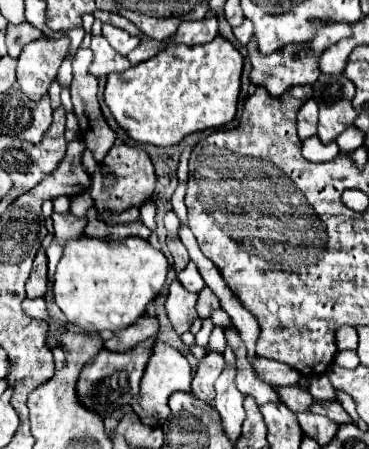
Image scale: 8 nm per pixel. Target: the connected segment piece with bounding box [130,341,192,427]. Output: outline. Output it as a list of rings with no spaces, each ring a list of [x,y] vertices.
[[[158,341],[154,345],[150,361],[148,361],[148,365],[144,369],[144,375],[142,375],[142,381],[140,381],[140,391],[130,401],[130,405],[132,405],[134,413],[140,417],[142,423],[146,423],[150,427],[162,427],[162,423],[170,415],[168,397],[172,393],[176,393],[176,391],[190,391],[190,381],[192,381],[192,373],[190,373],[190,365],[188,365],[186,357],[178,349]]]

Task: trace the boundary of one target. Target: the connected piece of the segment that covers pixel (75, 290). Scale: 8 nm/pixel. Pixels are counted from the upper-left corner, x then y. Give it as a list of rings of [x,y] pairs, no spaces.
[[[80,237],[64,245],[62,259],[54,275],[54,299],[66,315],[68,323],[78,325],[86,333],[120,331],[138,321],[146,307],[166,283],[168,261],[162,251],[154,249],[148,241],[130,237],[124,241],[108,243],[100,239]]]

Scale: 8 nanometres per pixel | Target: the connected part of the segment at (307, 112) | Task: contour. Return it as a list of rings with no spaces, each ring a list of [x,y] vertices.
[[[308,99],[302,109],[298,111],[298,137],[300,141],[314,137],[316,135],[316,127],[318,127],[318,109],[316,109],[316,101]]]

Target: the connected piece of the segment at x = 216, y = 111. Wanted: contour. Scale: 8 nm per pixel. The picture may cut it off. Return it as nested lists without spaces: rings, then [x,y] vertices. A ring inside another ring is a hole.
[[[218,35],[208,45],[166,47],[156,57],[138,63],[128,71],[108,75],[108,83],[104,89],[104,103],[108,105],[116,123],[134,141],[144,145],[156,145],[156,147],[172,147],[178,145],[190,133],[216,129],[234,119],[238,93],[240,93],[240,75],[242,75],[242,55],[232,47],[232,43],[228,43],[224,37]]]

